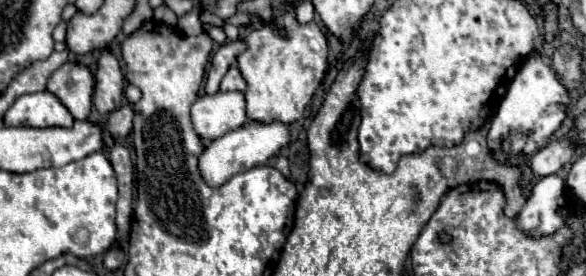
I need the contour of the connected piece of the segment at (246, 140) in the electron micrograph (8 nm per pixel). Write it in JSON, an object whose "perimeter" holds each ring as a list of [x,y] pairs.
{"perimeter":[[[248,120],[246,126],[232,130],[216,140],[212,140],[202,158],[200,158],[200,170],[202,170],[202,178],[206,178],[206,182],[214,188],[222,186],[230,176],[242,172],[242,170],[250,170],[258,164],[264,164],[268,158],[272,158],[280,148],[284,148],[290,142],[290,126],[284,122],[256,122],[256,120]]]}

